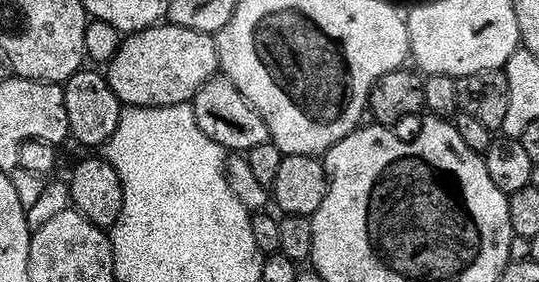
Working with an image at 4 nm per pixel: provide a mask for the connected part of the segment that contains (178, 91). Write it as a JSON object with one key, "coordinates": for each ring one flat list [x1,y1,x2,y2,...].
{"coordinates":[[170,24,124,37,109,63,112,92,127,108,162,110,179,108,182,102,190,103,195,93,212,81,213,62,207,59,208,43,206,46,203,42,206,41,200,35]]}

